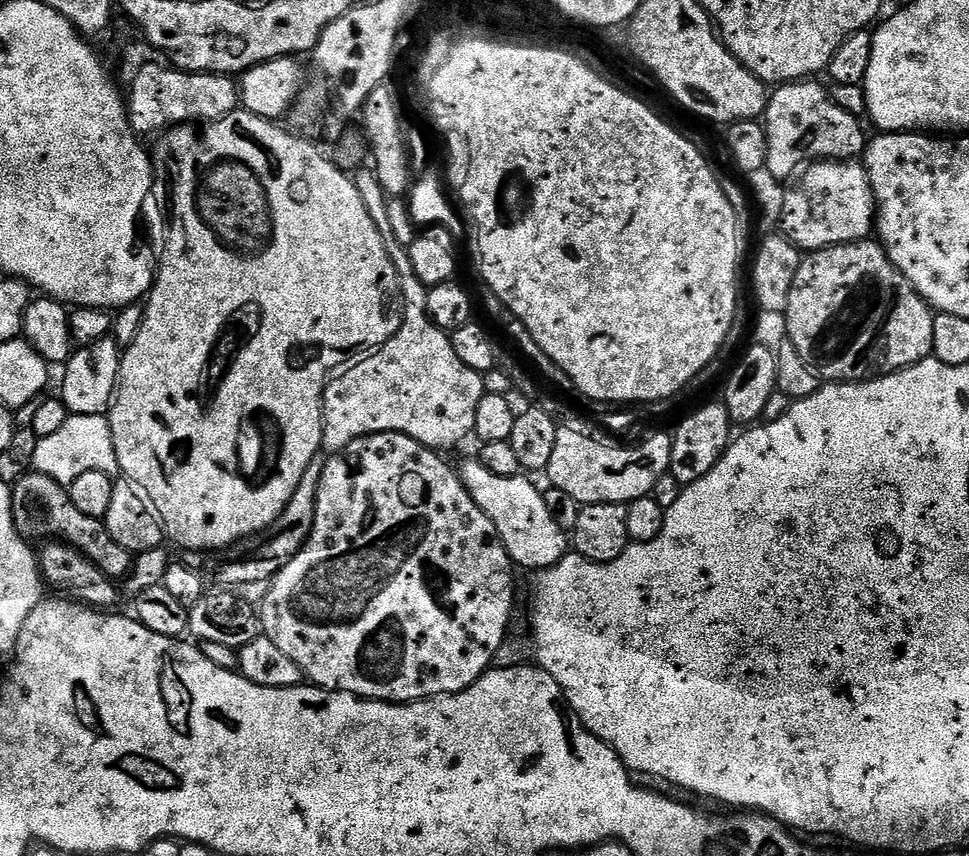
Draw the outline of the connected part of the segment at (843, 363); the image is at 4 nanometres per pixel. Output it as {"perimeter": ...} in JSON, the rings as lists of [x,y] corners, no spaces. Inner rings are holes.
{"perimeter":[[[875,239],[858,240],[855,244],[835,244],[832,248],[817,248],[809,251],[801,259],[800,269],[794,278],[794,286],[790,290],[788,308],[782,313],[783,319],[788,319],[787,339],[791,340],[794,350],[802,354],[802,362],[815,370],[817,376],[824,382],[839,382],[842,384],[855,384],[867,382],[878,376],[888,376],[892,372],[900,372],[920,360],[927,360],[932,356],[932,343],[934,342],[933,309],[910,286],[910,282],[890,262]]]}

